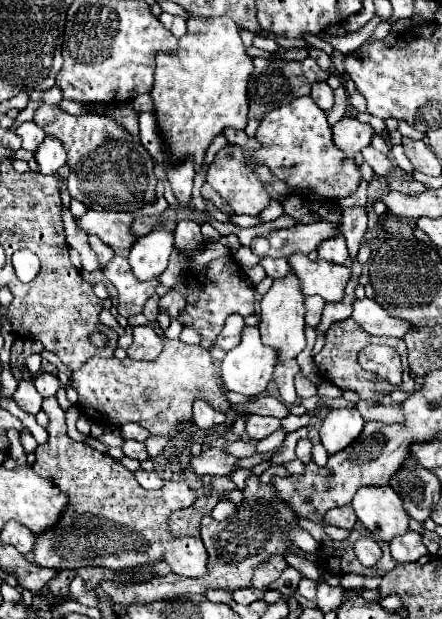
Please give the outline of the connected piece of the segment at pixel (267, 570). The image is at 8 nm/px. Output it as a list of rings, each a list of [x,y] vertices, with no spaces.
[[[270,557],[264,565],[260,565],[260,569],[256,571],[256,575],[252,577],[252,585],[258,591],[268,591],[268,587],[280,579],[282,571],[288,567],[288,563],[284,561],[284,557]]]

